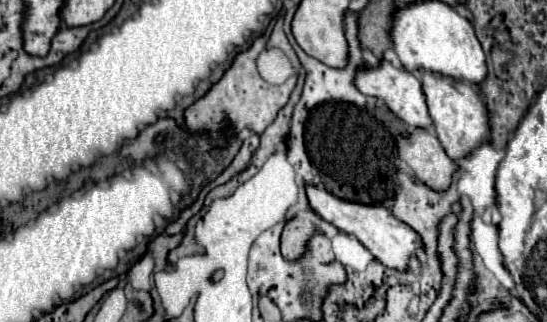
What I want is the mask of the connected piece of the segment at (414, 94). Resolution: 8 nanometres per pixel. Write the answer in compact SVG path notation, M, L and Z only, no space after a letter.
M381 61L379 67L369 67L369 69L359 71L357 85L359 85L359 89L363 89L363 93L383 99L387 103L387 107L401 121L405 121L411 129L433 129L433 119L427 109L427 99L425 99L423 87L421 87L421 79L417 79L413 73L401 71L401 69L393 67L389 61Z

